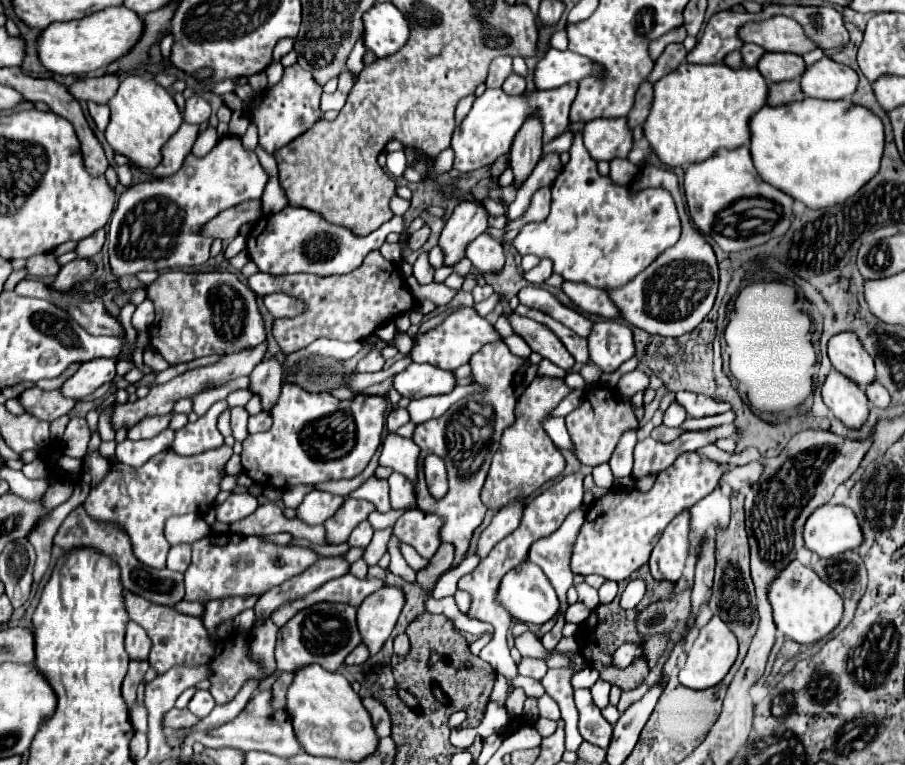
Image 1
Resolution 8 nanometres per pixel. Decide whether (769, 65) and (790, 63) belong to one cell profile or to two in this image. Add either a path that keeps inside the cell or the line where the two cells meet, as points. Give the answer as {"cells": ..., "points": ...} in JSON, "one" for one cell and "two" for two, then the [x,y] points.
{"cells":"one","points":[[780,64]]}

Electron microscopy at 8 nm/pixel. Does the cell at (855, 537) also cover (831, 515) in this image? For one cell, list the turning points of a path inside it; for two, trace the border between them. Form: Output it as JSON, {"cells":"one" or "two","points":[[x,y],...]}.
{"cells":"one","points":[[843,524]]}

